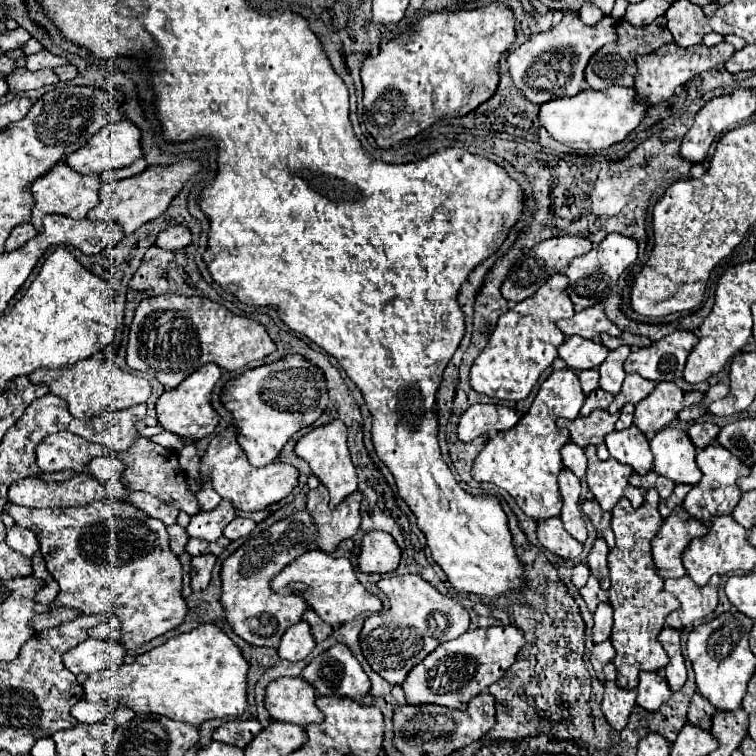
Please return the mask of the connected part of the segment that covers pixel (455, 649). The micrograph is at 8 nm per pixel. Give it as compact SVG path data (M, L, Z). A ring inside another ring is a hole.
M515 625L489 627L489 629L469 629L453 641L439 645L431 657L423 659L411 677L403 683L405 699L411 705L435 703L451 709L467 709L467 703L485 691L491 683L499 681L505 671L515 663L517 653L525 645L523 631Z

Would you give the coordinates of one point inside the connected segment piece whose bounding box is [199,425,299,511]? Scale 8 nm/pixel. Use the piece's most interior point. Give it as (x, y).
(224, 464)

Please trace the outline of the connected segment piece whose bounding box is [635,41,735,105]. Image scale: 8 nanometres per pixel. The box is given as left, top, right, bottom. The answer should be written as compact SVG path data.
M667 43L663 47L659 47L655 53L637 57L637 75L635 75L635 87L637 87L637 95L639 99L647 99L651 105L657 105L665 99L669 99L677 87L685 85L689 79L693 79L695 75L725 63L727 59L731 59L735 53L735 47L731 43L719 43L713 47L707 47L703 43L693 45L693 47L679 47L677 43Z

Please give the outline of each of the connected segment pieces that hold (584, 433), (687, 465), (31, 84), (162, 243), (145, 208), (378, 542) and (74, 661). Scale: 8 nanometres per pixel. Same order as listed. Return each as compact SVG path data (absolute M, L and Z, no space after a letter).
M593 411L589 417L577 417L575 421L569 419L559 419L559 427L567 427L571 433L571 441L579 447L595 445L597 447L597 457L601 461L609 459L609 451L605 447L605 435L615 429L619 413L611 415L607 411Z
M661 429L651 439L651 451L655 457L653 471L675 481L697 485L701 479L701 471L695 463L697 449L687 437L685 431L679 429Z
M17 69L13 71L7 79L9 93L23 93L29 89L39 89L45 85L55 85L59 83L59 77L51 69L41 69L41 71L29 71L29 69Z
M175 225L175 227L167 227L165 231L159 233L155 245L159 249L169 249L169 251L179 251L183 247L187 247L191 243L191 231L183 225Z
M185 159L179 165L167 165L167 167L155 165L155 167L147 167L143 173L139 173L131 179L105 183L99 193L99 205L87 213L87 219L115 223L121 227L121 231L125 235L129 235L135 229L139 229L143 223L153 221L159 215L163 215L165 209L169 207L171 199L181 191L181 185L197 171L199 171L199 163Z
M369 531L361 541L359 569L363 573L391 573L401 561L401 549L385 531Z
M85 639L77 647L65 653L65 667L71 673L93 673L109 665L121 665L125 657L125 649L121 645L113 645L103 639Z

